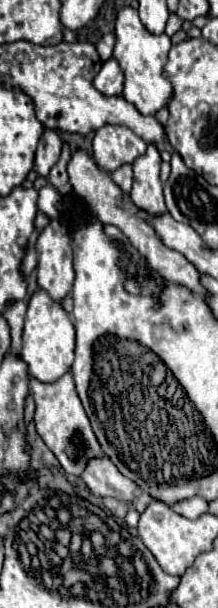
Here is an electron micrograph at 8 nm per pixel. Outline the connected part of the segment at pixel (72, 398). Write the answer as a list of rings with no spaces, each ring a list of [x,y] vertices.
[[[70,373],[62,375],[54,383],[42,383],[38,379],[30,379],[30,393],[36,401],[36,413],[34,413],[36,431],[40,433],[44,443],[52,449],[52,453],[58,457],[60,465],[68,473],[80,475],[84,471],[84,463],[88,459],[104,455],[100,451],[100,445],[98,445],[94,433],[92,433],[92,427],[90,427],[90,421],[84,413],[80,397],[76,395],[74,379]]]

